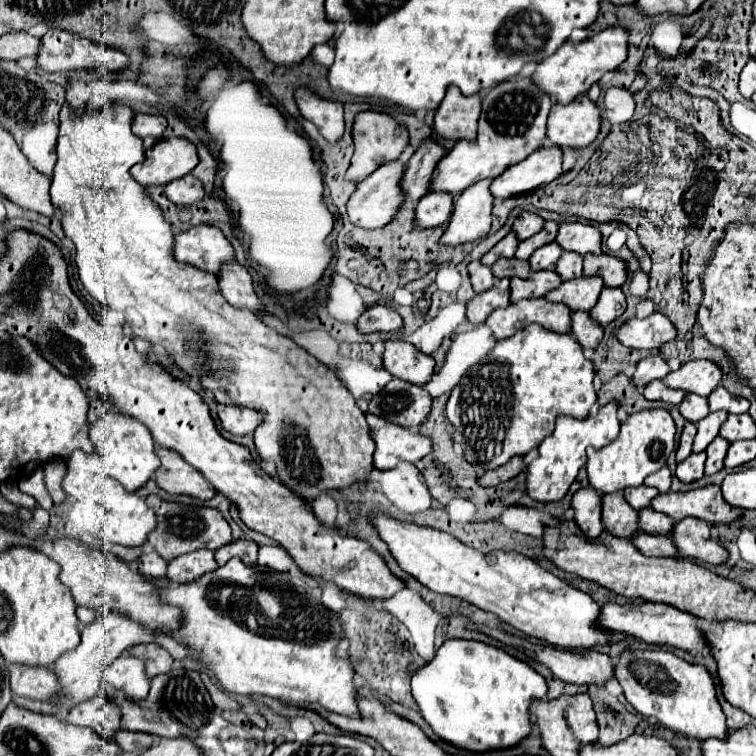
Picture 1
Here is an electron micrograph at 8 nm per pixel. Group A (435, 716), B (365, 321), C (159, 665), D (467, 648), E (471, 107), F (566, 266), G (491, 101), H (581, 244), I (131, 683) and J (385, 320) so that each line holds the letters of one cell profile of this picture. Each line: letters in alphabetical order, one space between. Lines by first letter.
A D
B J
C
E
F
G
H
I

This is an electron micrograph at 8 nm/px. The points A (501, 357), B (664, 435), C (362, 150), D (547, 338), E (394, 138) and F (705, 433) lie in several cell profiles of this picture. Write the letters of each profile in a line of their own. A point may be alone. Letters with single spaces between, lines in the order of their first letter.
A D
B
C E
F

